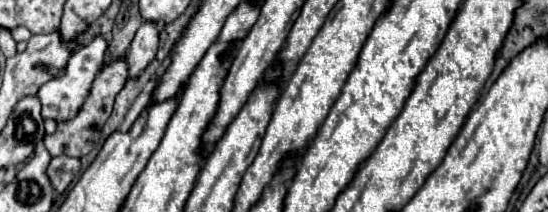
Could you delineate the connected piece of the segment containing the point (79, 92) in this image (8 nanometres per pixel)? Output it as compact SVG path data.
M95 37L89 45L79 47L67 61L67 65L57 73L57 77L49 79L47 83L43 83L37 91L37 97L41 101L41 117L43 119L53 119L53 121L67 121L73 119L81 105L85 103L85 97L89 95L91 83L95 79L95 75L103 69L103 57L107 51L107 41L103 37Z

